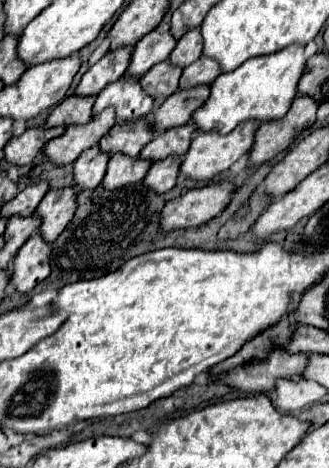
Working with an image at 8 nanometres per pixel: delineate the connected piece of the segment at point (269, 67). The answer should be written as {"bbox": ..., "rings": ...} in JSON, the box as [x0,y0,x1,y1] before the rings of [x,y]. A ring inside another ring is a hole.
{"bbox":[192,47,306,133],"rings":[[[286,47],[286,51],[278,51],[278,55],[266,55],[266,59],[250,59],[250,63],[242,63],[238,71],[222,73],[212,83],[210,99],[192,115],[192,123],[200,131],[218,131],[228,133],[238,123],[256,119],[258,123],[280,119],[286,115],[294,101],[294,87],[298,87],[298,75],[306,71],[304,47]]]}

